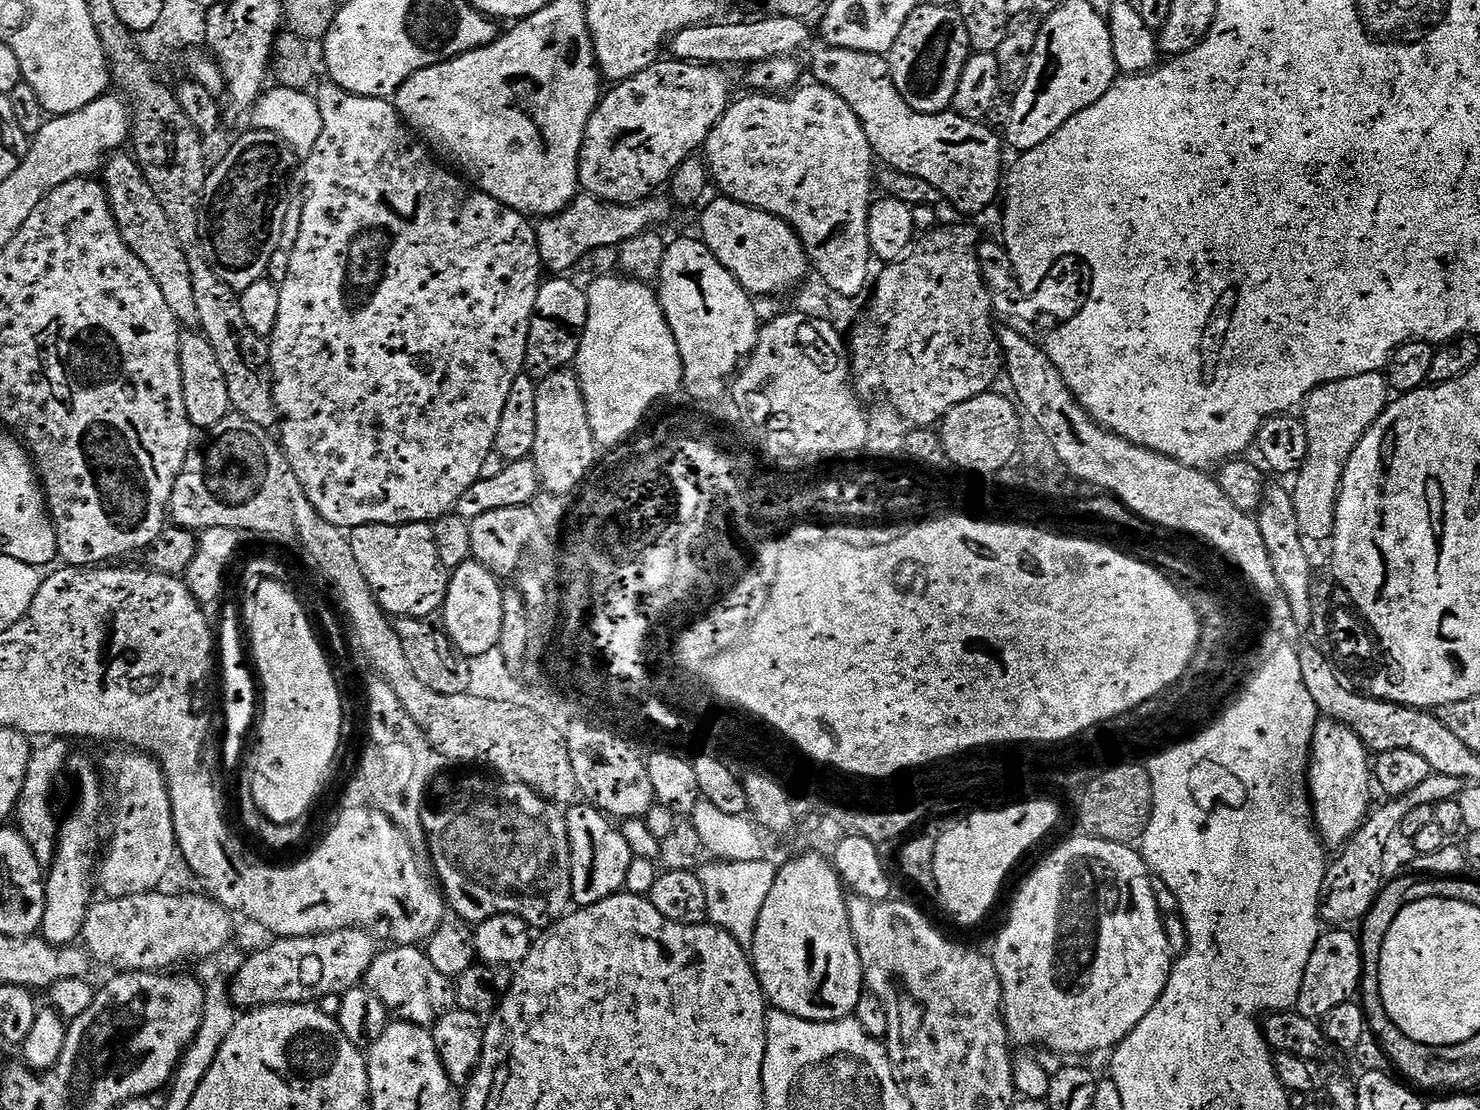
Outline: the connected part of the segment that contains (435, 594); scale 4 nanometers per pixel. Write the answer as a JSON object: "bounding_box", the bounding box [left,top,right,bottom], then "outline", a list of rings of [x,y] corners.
{"bounding_box":[348,522,449,619],"outline":[[[427,522],[410,524],[367,524],[348,534],[351,550],[362,569],[375,600],[394,618],[427,619],[443,607],[448,593],[449,571],[441,564],[433,527]]]}

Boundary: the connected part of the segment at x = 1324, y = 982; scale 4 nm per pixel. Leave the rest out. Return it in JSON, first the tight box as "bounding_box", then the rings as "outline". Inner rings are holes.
{"bounding_box":[1295,930,1364,1021],"outline":[[[1330,930],[1321,935],[1319,942],[1314,946],[1314,954],[1310,954],[1310,962],[1306,962],[1306,974],[1302,978],[1302,990],[1298,990],[1298,1002],[1295,1011],[1304,1015],[1310,1020],[1319,1021],[1334,1006],[1342,1006],[1353,999],[1352,996],[1360,988],[1360,975],[1364,972],[1364,960],[1360,957],[1360,944],[1346,930]]]}

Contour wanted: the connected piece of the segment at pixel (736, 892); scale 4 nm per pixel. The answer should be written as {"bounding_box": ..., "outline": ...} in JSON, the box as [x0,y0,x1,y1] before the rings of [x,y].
{"bounding_box":[698,858,778,945],"outline":[[[768,858],[756,861],[736,862],[713,859],[710,864],[699,865],[698,875],[702,890],[706,890],[708,920],[717,928],[726,930],[740,944],[751,945],[754,930],[758,926],[758,914],[762,914],[762,905],[774,886],[778,871]]]}

